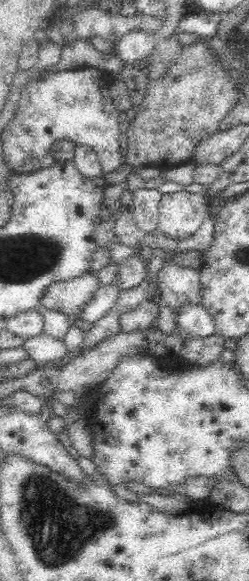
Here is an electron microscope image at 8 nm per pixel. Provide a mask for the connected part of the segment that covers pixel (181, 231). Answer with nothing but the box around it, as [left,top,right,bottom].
[158,190,208,241]

